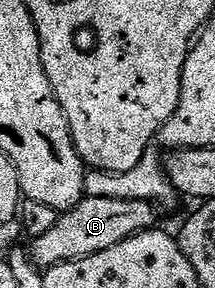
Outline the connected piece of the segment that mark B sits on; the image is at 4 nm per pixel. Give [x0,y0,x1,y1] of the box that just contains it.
[32,198,158,269]

